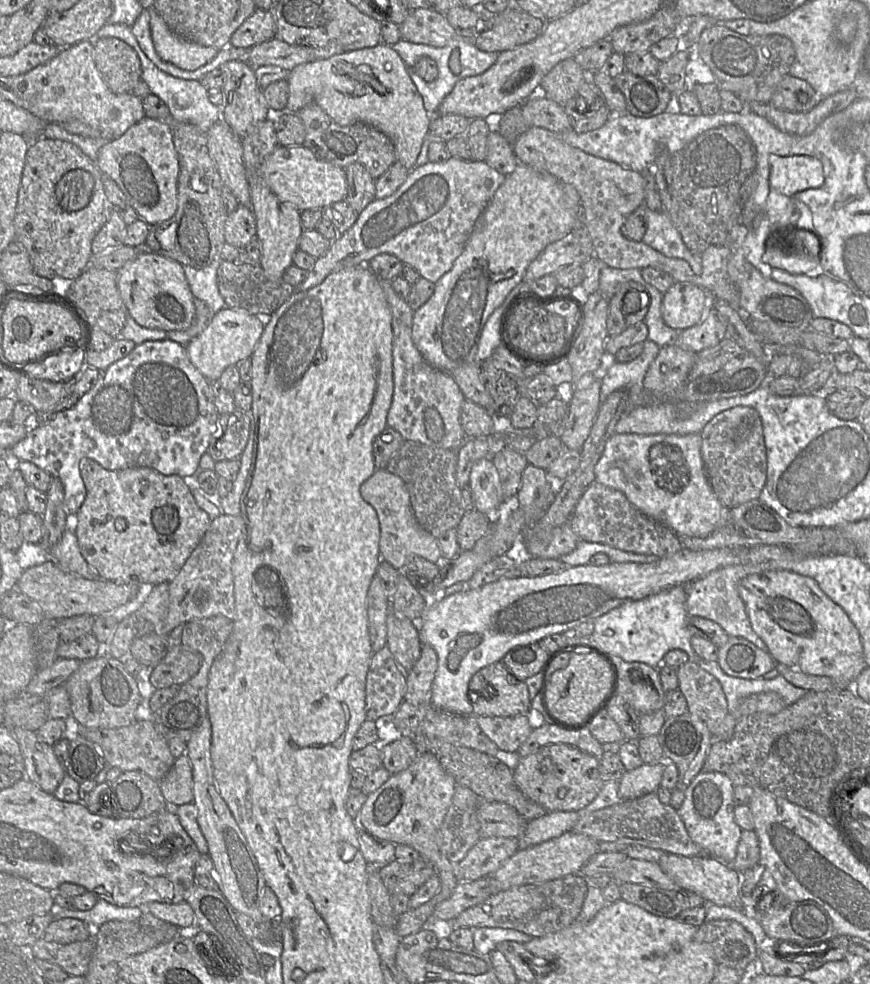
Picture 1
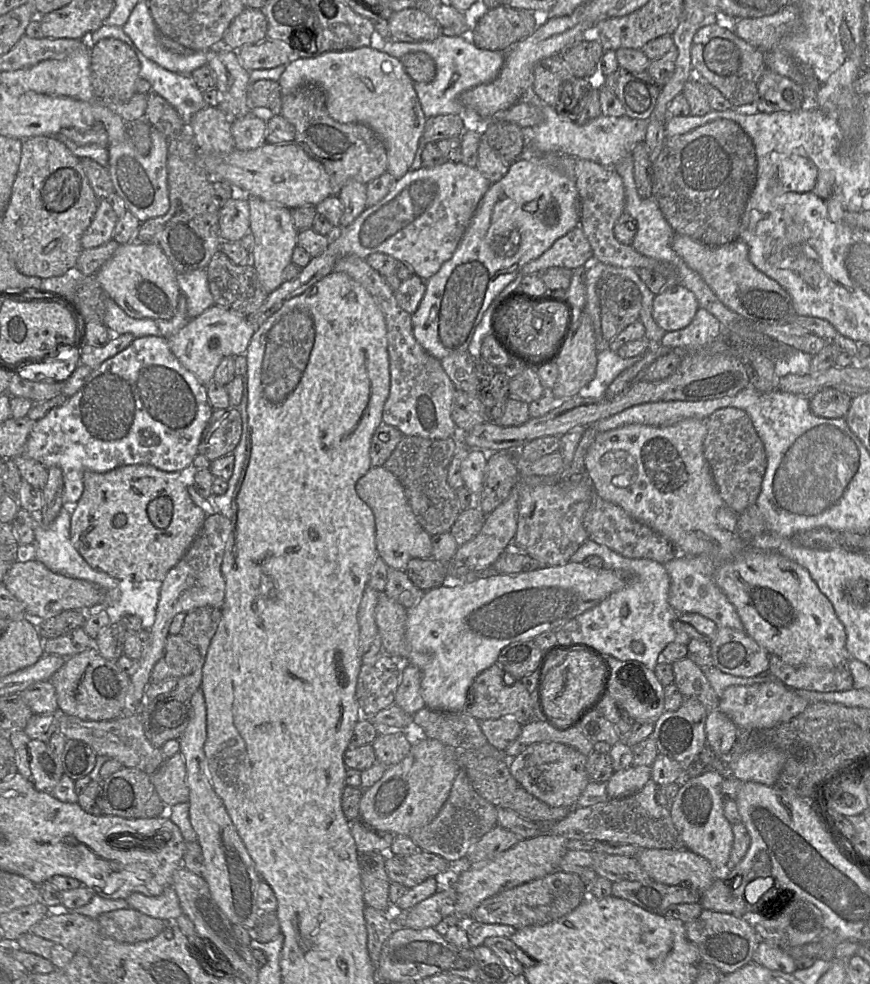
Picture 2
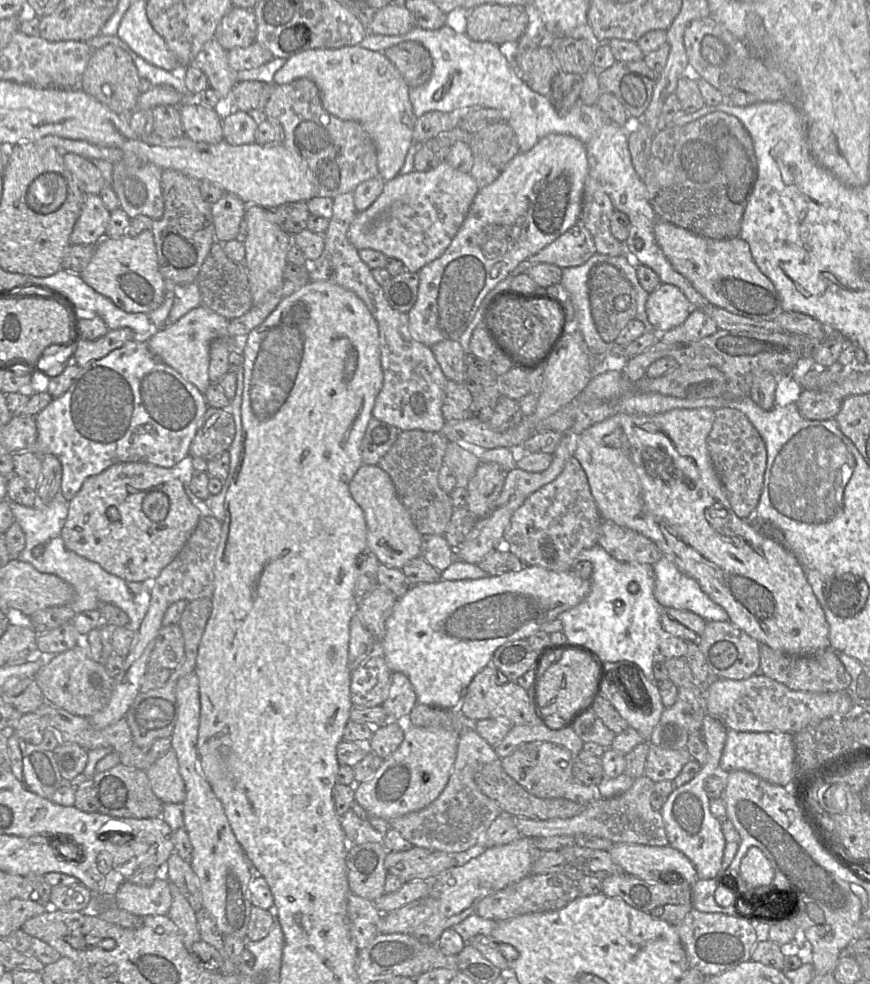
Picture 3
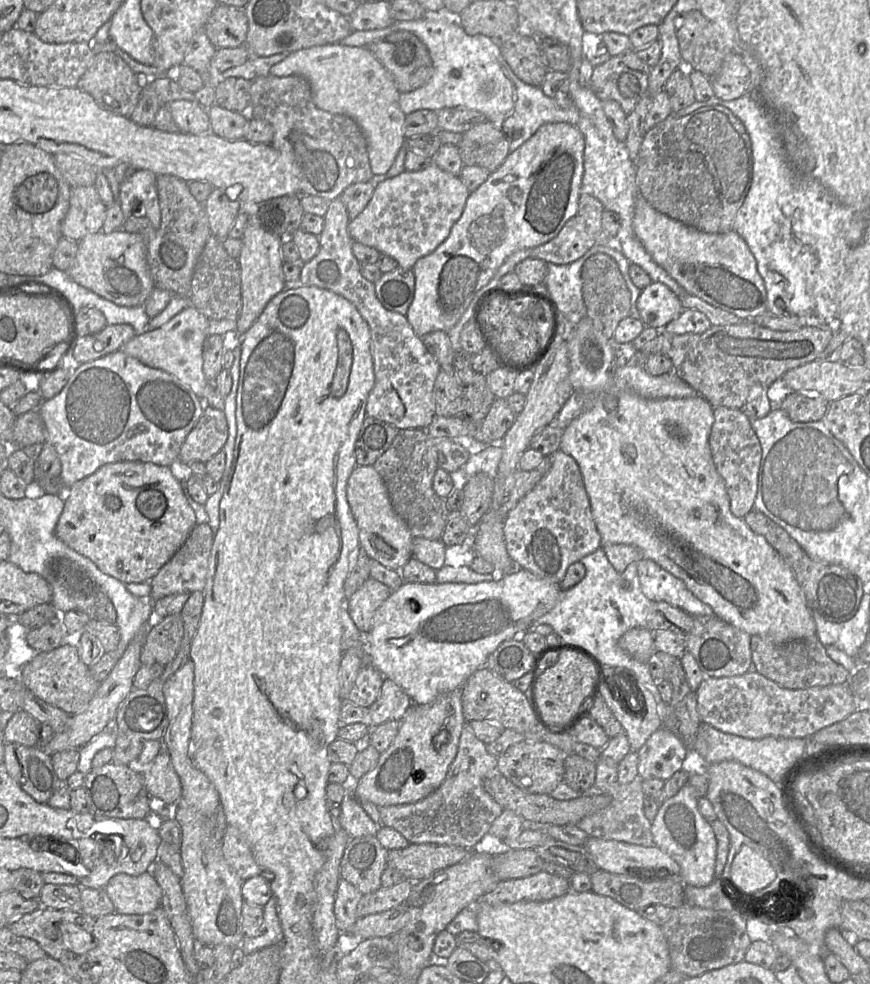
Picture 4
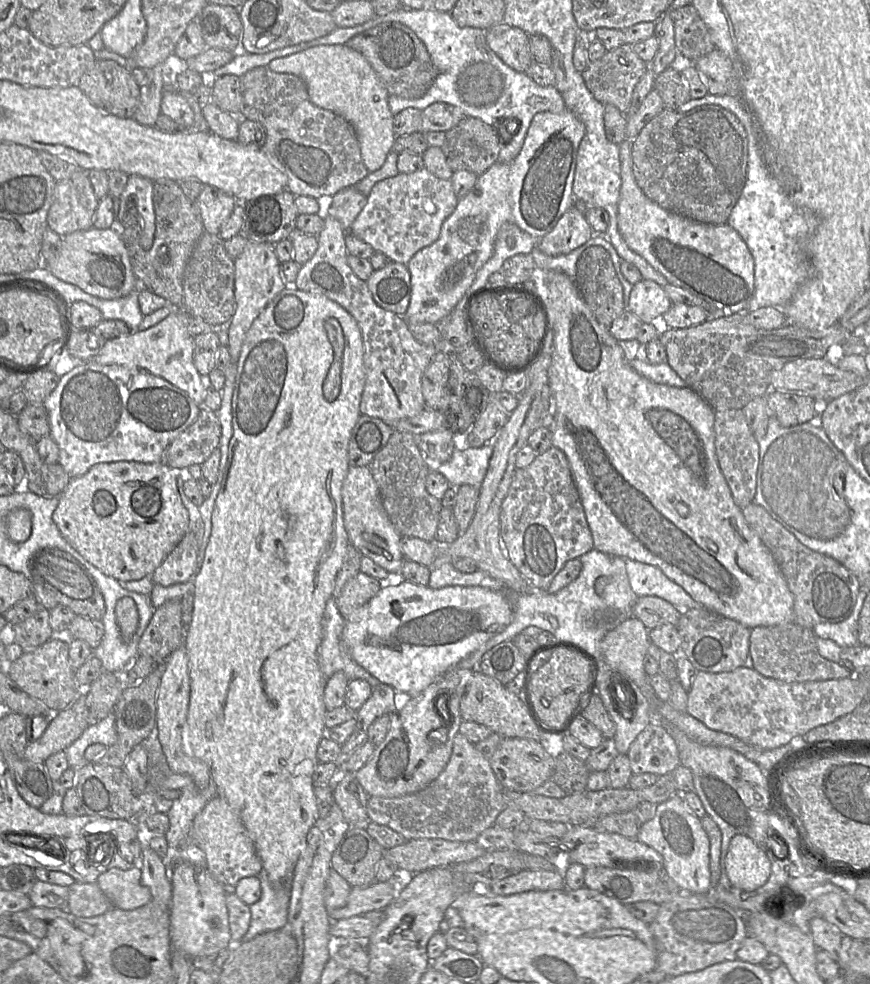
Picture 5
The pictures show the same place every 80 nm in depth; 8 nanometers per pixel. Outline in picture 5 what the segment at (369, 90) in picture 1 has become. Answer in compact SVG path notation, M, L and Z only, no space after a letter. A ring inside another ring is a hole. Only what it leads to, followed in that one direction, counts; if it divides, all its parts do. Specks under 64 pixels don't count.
M346 44L319 45L274 59L267 67L276 73L300 77L307 86L313 104L342 116L354 127L367 170L374 172L382 167L396 139L394 115L389 109L388 91L360 52Z

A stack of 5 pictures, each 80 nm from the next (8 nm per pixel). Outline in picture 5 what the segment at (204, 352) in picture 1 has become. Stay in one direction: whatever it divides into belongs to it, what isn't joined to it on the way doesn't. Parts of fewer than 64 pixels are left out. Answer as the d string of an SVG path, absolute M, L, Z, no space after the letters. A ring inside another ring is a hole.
M176 310L163 321L144 331L135 330L113 338L107 341L90 361L100 365L121 365L143 369L183 390L197 405L204 407L207 388L193 363L194 336L187 330L186 315L189 314L183 310Z

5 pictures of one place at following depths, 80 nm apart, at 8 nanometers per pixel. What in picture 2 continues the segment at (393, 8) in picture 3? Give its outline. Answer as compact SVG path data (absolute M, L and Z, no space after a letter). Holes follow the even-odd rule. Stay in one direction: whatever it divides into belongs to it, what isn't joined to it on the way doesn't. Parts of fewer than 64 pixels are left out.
M419 8L393 12L388 26L392 40L401 42L433 41L442 34L439 23Z

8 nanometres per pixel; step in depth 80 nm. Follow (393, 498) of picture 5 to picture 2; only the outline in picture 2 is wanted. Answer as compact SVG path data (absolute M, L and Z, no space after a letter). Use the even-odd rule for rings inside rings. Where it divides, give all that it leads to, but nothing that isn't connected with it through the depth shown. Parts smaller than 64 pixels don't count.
M403 435L383 465L401 483L417 522L430 536L449 532L462 511L455 490L447 482L448 467L457 447L456 438L435 440Z

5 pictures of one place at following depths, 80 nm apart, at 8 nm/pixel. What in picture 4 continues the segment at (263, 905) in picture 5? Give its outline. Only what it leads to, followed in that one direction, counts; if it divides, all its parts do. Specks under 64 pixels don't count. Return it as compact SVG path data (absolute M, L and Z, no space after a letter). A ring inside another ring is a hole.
M271 895L263 908L262 932L252 938L243 939L235 948L242 950L244 955L251 954L259 949L282 943L283 931L277 914L277 900Z

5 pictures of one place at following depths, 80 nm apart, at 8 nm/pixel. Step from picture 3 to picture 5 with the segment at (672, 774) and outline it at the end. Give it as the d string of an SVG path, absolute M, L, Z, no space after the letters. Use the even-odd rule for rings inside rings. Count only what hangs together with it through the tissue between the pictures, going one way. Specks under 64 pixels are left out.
M658 722L649 723L631 744L627 756L633 774L662 776L680 765L674 738Z

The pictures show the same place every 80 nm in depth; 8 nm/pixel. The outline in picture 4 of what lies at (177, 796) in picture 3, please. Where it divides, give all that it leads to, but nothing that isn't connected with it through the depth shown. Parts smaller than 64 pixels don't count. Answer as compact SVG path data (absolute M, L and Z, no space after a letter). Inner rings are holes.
M162 750L148 766L142 769L142 773L150 797L162 800L166 805L178 804L182 785L167 751Z

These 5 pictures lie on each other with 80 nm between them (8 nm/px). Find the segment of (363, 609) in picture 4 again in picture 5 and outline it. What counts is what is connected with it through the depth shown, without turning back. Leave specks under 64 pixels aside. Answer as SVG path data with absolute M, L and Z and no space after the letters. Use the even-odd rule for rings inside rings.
M360 571L347 581L335 598L340 614L346 619L356 609L369 602L382 586L381 581Z

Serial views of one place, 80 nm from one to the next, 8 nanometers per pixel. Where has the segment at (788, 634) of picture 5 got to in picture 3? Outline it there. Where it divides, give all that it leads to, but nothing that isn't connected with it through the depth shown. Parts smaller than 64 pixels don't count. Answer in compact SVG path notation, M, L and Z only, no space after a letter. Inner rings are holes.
M760 644L759 656L759 673L782 683L791 690L814 693L839 692L846 691L852 683L850 674L832 648L827 648L815 655L798 656L785 654L766 644Z

